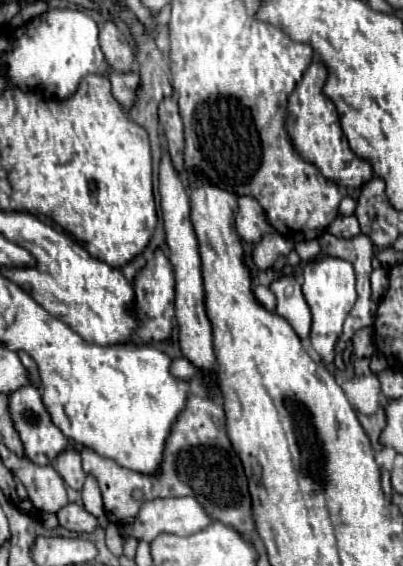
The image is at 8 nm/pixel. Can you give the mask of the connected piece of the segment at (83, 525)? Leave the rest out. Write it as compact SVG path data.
M68 503L56 515L58 515L60 525L64 525L70 531L78 531L78 533L92 533L98 525L96 517L90 515L82 505L76 505L76 503Z

